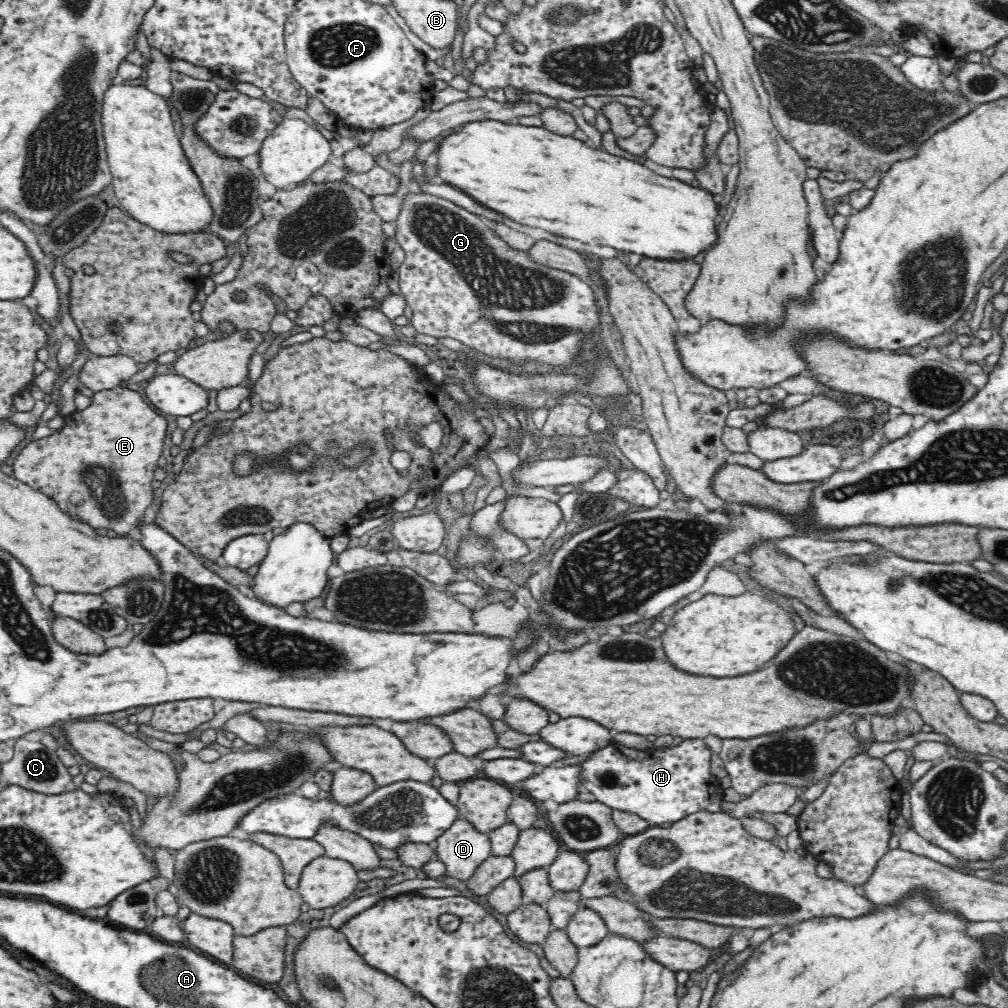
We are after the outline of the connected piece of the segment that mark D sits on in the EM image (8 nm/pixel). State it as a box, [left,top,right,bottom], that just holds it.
[434,818,491,880]

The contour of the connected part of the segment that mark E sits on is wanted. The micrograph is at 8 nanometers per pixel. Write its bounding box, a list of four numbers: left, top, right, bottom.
[13,386,168,536]

